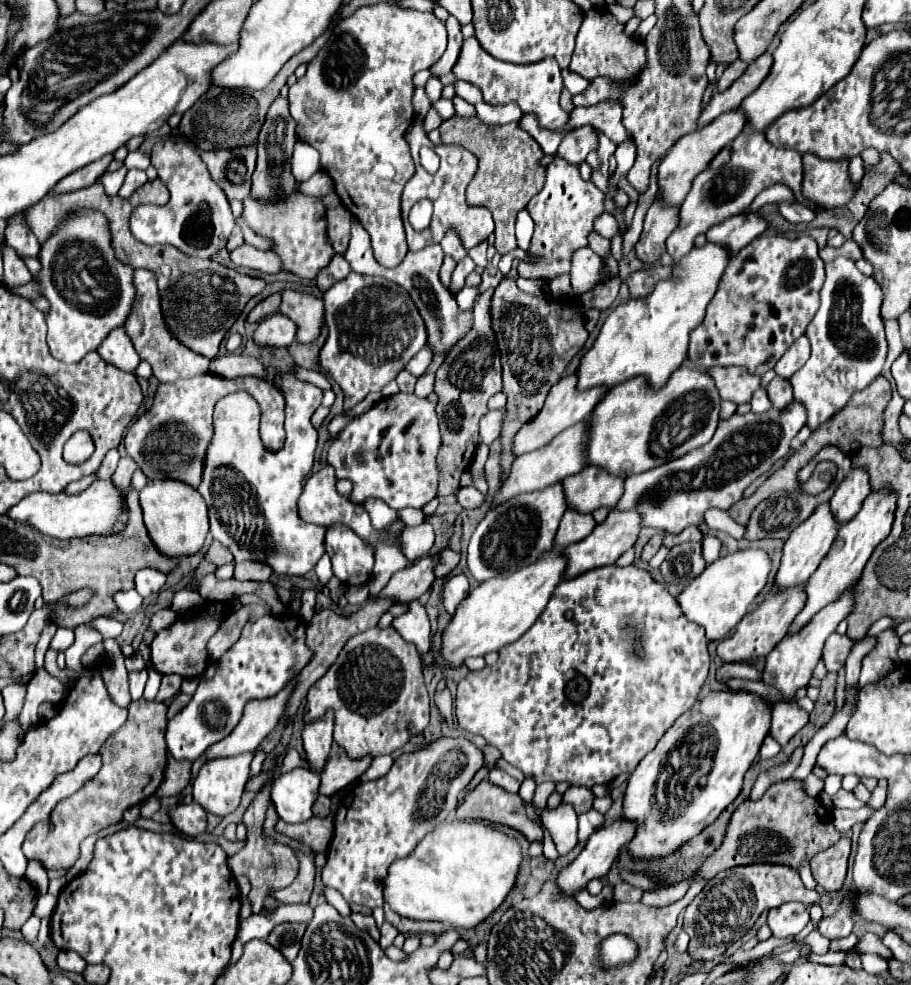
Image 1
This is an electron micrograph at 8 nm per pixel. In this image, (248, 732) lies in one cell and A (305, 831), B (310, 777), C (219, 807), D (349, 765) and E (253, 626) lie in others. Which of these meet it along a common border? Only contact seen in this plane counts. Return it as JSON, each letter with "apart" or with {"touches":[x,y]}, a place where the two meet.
{"A":"apart","B":"apart","C":{"touches":[230,756]},"D":"apart","E":{"touches":[243,713]}}

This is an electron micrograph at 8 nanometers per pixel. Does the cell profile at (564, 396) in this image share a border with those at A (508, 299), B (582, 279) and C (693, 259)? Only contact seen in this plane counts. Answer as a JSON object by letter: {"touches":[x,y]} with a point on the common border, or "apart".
{"A":{"touches":[531,418]},"B":"apart","C":{"touches":[589,387]}}

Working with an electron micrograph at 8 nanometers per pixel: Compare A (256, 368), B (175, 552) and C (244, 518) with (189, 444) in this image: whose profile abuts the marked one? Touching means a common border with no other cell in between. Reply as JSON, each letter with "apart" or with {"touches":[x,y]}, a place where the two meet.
{"A":{"touches":[238,376]},"B":{"touches":[175,479]},"C":{"touches":[258,428]}}

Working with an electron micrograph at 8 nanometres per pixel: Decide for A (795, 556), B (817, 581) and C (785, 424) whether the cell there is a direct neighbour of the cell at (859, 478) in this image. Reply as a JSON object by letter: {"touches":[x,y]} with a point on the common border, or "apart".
{"A":{"touches":[833,514]},"B":{"touches":[858,510]},"C":"apart"}

